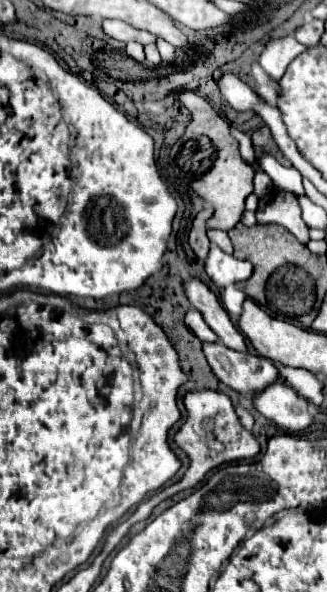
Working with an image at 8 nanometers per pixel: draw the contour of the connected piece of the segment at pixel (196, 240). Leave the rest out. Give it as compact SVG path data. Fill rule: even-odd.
M211 207L199 211L195 215L193 225L191 225L191 231L189 231L189 245L191 245L191 249L195 251L195 255L199 259L203 259L207 255L207 249L209 249L209 241L207 241L207 235L205 235L205 231L207 231L205 221L211 217L211 211L213 211Z

